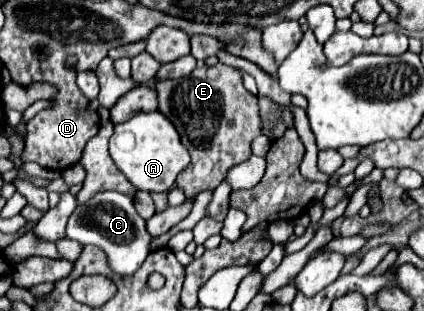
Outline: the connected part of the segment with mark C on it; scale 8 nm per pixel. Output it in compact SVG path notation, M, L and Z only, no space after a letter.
M100 191L84 205L78 205L68 219L66 237L80 241L82 245L98 245L106 251L112 271L118 275L132 275L140 269L150 251L154 237L146 231L146 221L138 215L132 199L118 191Z

